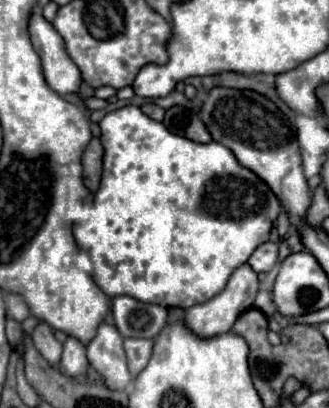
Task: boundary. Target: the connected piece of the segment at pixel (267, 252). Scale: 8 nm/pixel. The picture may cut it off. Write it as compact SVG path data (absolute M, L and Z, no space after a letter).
M267 241L263 245L259 245L253 255L249 257L249 265L253 267L253 271L257 273L267 273L271 271L279 261L279 243L273 243L273 241Z

